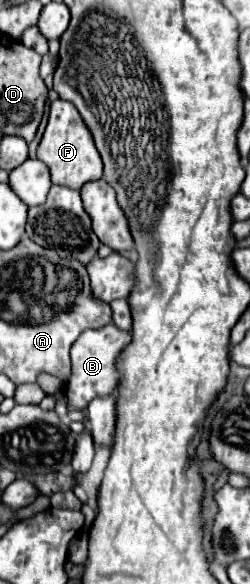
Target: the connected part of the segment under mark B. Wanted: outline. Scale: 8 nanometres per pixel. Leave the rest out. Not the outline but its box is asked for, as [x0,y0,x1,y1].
[64,324,132,410]

